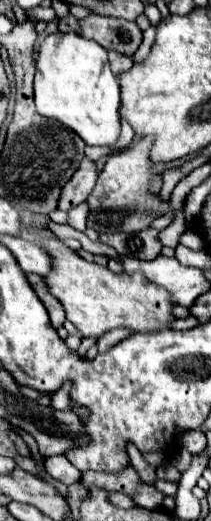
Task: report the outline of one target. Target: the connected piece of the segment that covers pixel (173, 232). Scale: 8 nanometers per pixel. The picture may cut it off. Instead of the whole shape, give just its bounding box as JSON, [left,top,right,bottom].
[160,203,188,249]

